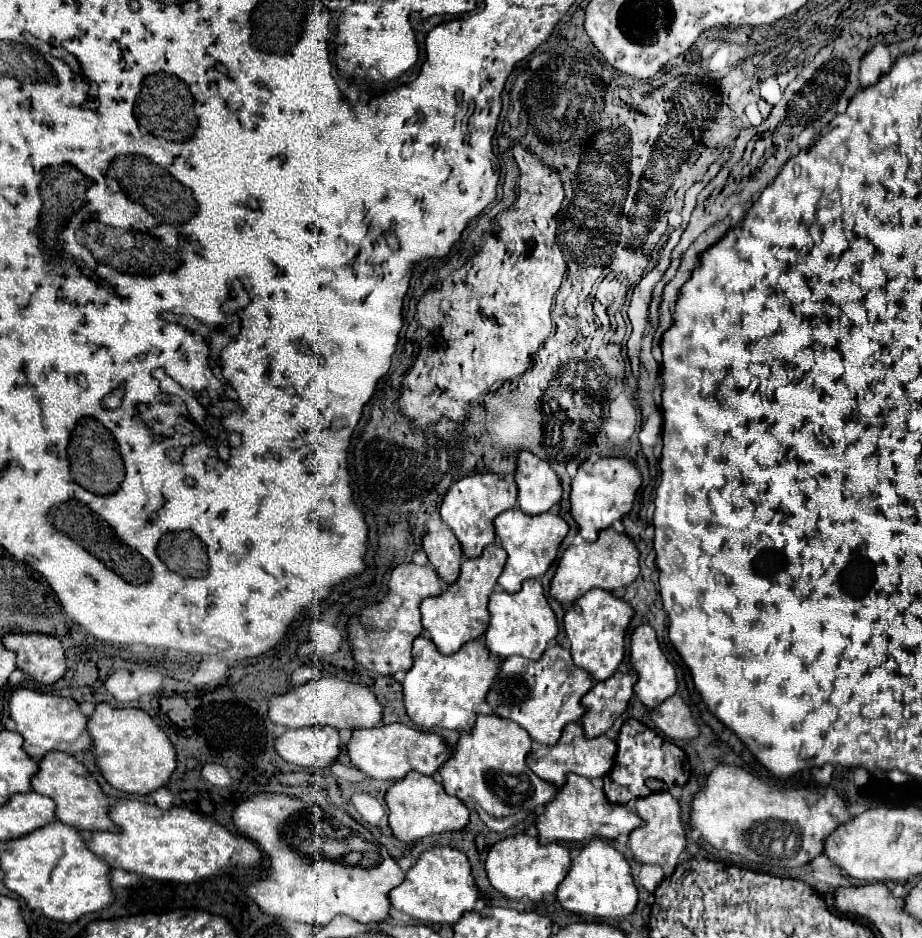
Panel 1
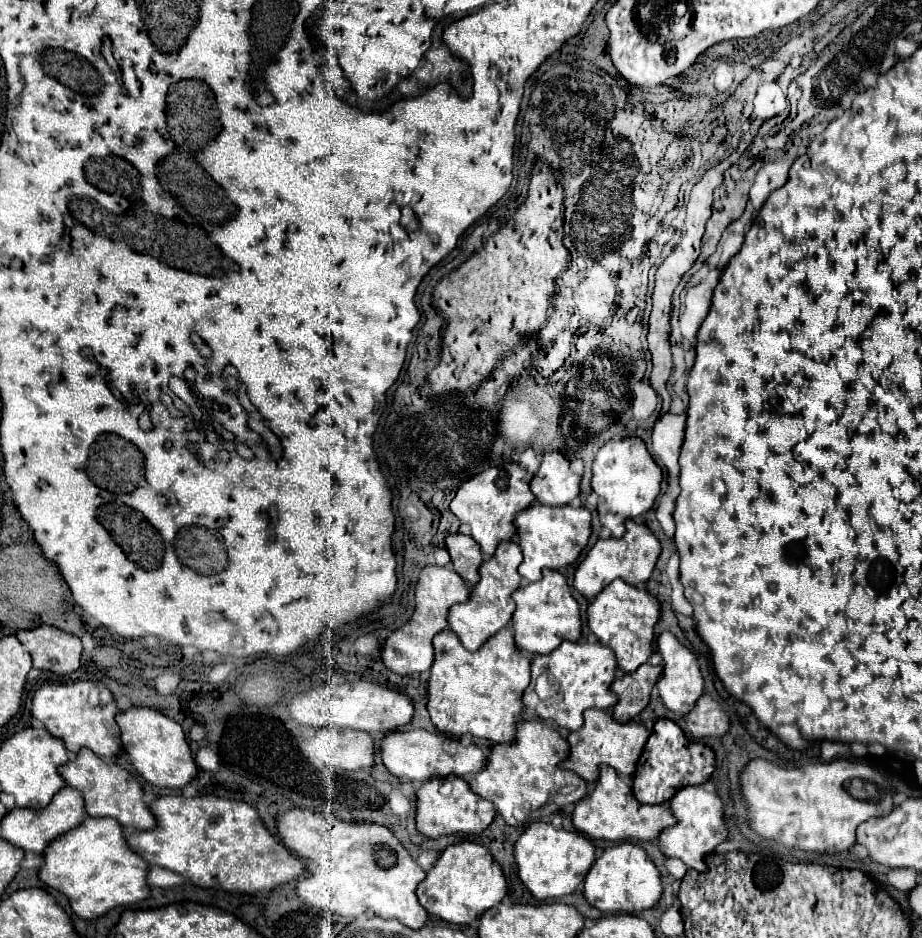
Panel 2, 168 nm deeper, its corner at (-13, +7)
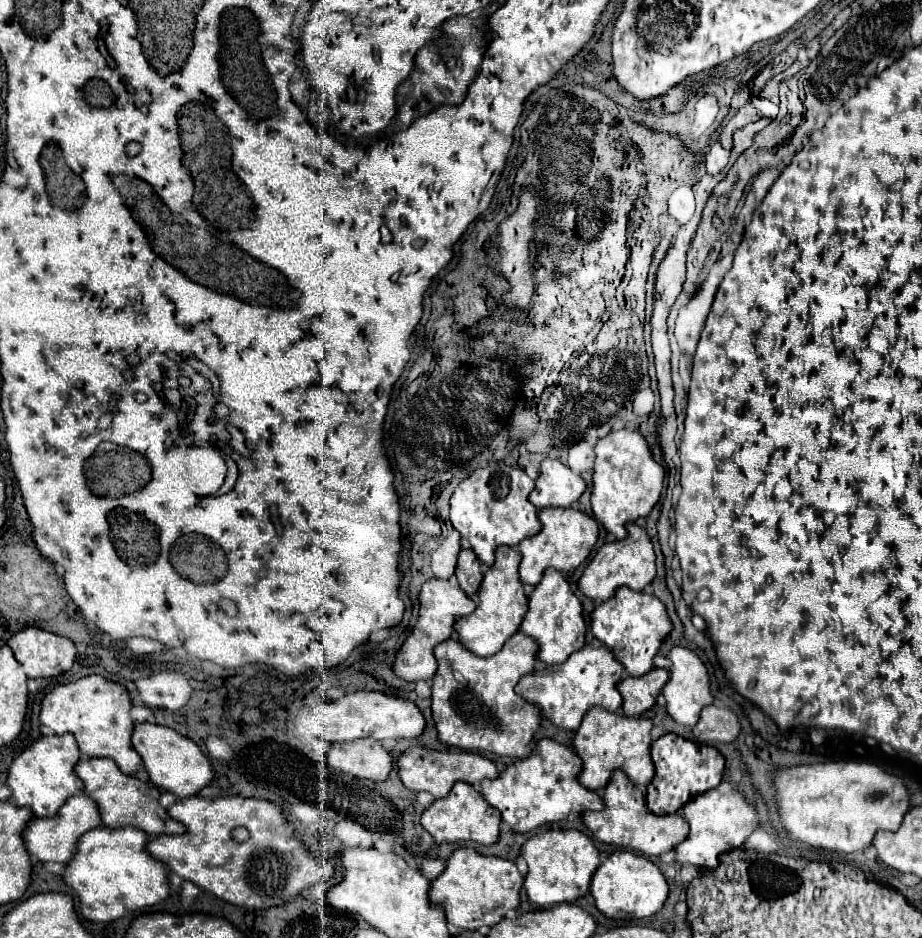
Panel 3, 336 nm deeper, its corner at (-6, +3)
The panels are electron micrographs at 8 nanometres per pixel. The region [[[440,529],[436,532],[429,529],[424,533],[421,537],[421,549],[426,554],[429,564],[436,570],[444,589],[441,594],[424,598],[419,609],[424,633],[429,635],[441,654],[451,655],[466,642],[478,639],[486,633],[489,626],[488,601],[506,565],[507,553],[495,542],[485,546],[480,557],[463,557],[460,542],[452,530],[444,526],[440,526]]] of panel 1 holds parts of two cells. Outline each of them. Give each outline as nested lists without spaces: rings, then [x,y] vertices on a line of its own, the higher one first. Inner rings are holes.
[[[440,526],[440,529],[436,530],[436,532],[432,532],[432,529],[429,529],[427,533],[424,533],[423,537],[421,537],[421,549],[426,554],[429,564],[436,570],[441,583],[447,586],[455,582],[460,574],[463,552],[460,547],[460,542],[456,539],[452,530],[444,526]]]
[[[498,542],[489,544],[480,557],[463,557],[457,580],[444,586],[441,594],[422,600],[419,609],[424,633],[429,635],[441,654],[454,654],[466,642],[478,639],[486,633],[489,626],[488,601],[497,587],[506,560],[507,553]]]

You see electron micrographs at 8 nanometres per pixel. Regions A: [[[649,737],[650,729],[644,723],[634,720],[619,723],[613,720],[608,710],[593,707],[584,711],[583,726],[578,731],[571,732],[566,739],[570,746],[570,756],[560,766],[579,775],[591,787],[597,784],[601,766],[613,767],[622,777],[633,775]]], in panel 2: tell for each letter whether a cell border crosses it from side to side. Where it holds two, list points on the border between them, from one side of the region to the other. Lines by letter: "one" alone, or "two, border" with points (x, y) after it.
A: one

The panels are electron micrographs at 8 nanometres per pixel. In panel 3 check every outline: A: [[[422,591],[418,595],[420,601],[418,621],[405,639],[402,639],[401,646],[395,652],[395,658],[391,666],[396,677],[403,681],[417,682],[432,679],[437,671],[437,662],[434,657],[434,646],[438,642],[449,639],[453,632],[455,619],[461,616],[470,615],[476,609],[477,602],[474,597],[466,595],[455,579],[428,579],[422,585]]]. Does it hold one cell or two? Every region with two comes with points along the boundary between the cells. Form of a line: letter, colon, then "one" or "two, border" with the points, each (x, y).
A: one

